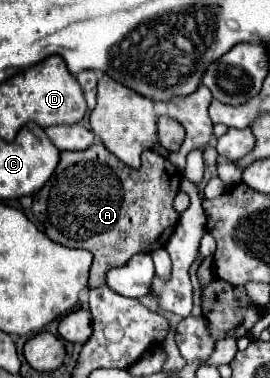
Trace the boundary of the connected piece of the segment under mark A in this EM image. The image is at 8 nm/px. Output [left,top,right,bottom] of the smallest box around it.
[33,142,181,288]

